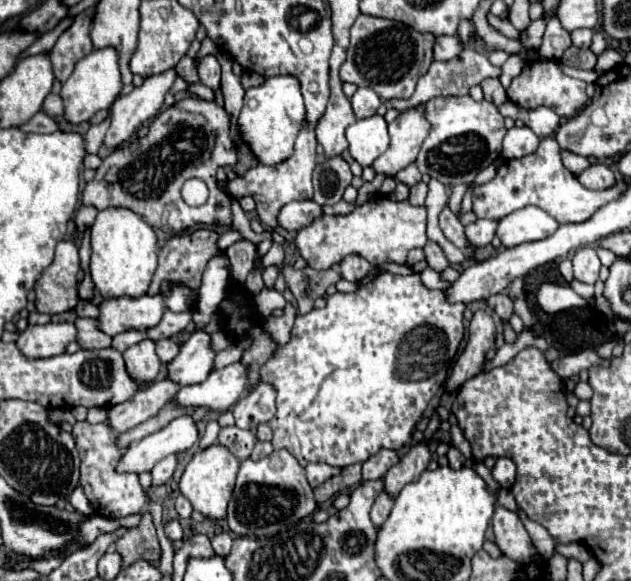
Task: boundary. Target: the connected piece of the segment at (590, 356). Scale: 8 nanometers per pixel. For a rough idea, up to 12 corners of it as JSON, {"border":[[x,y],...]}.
{"border":[[594,350],[558,360],[558,376],[572,378],[594,364],[608,366]]}

